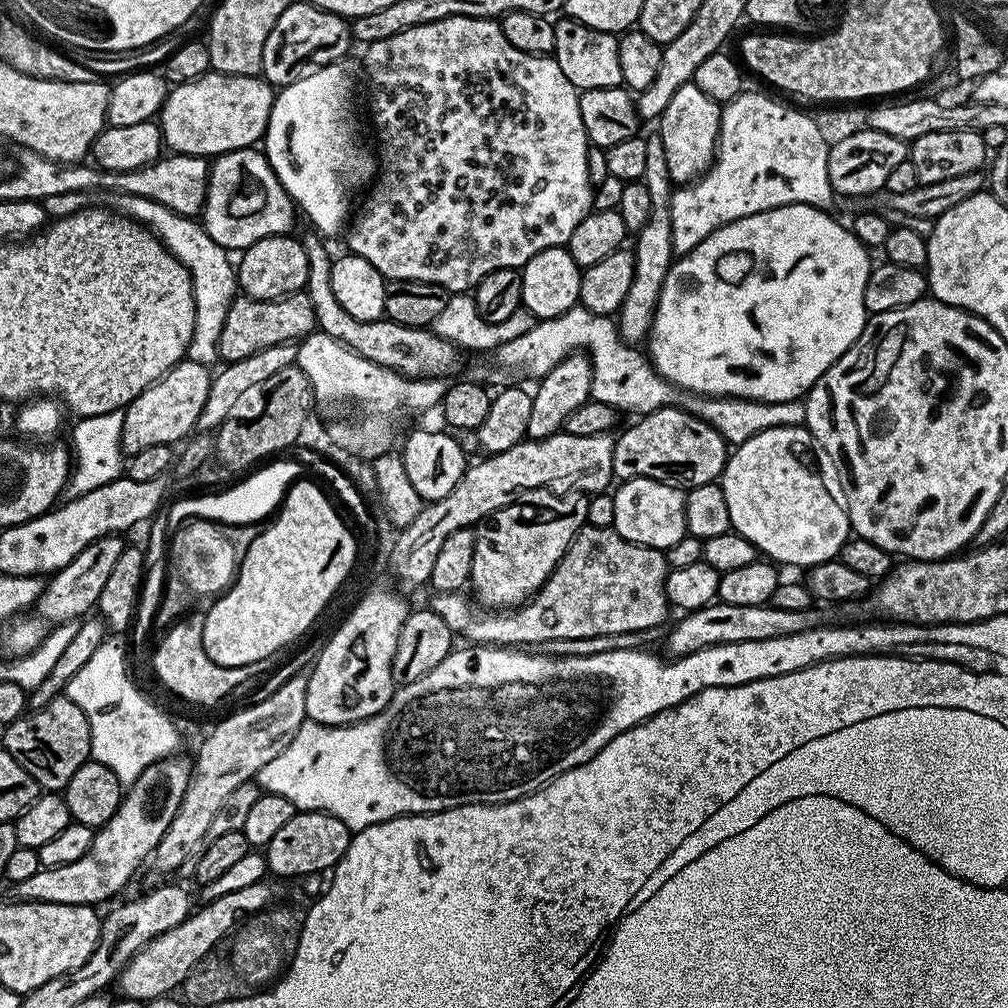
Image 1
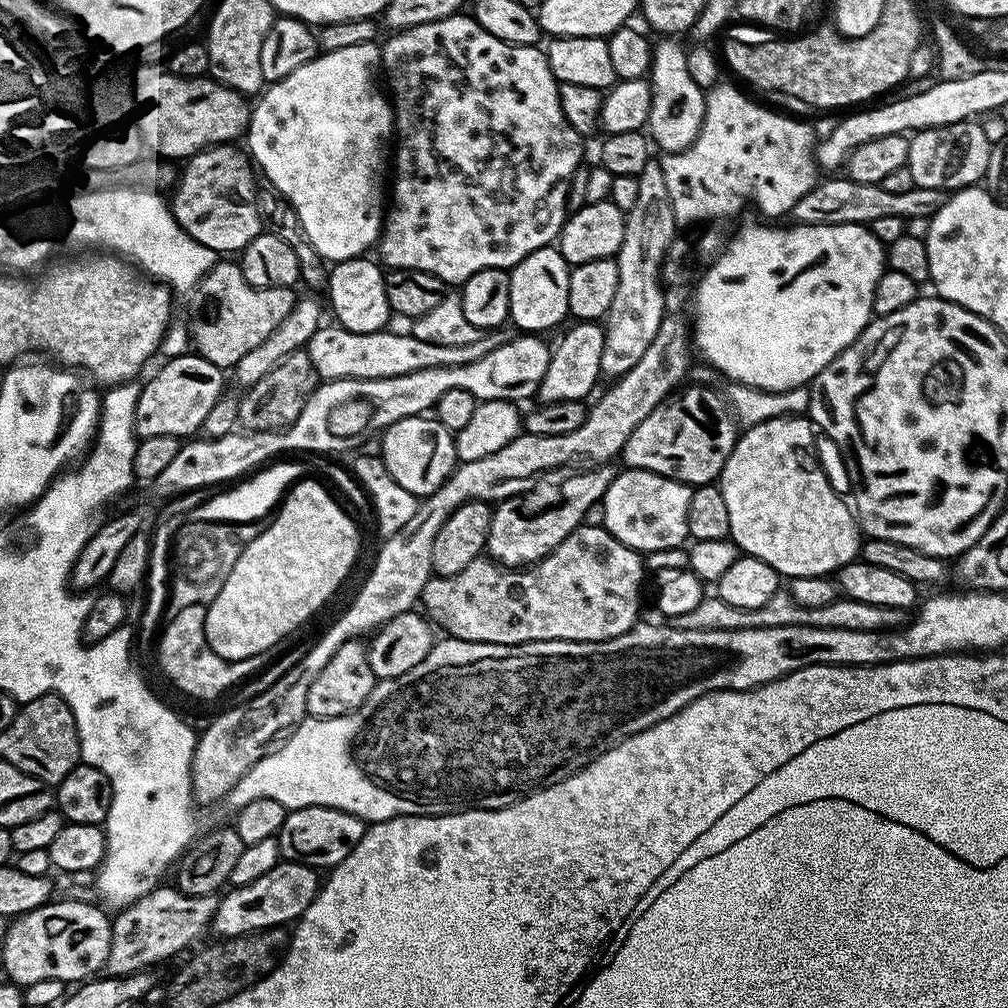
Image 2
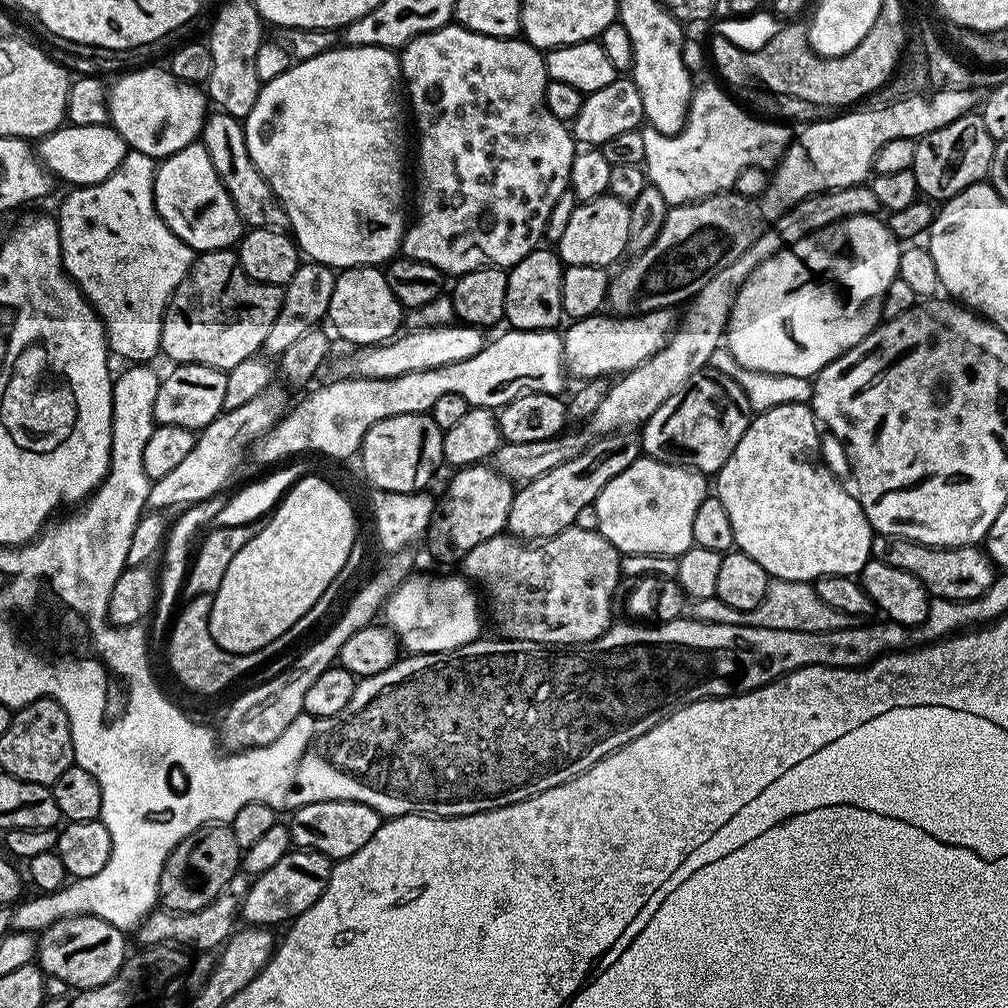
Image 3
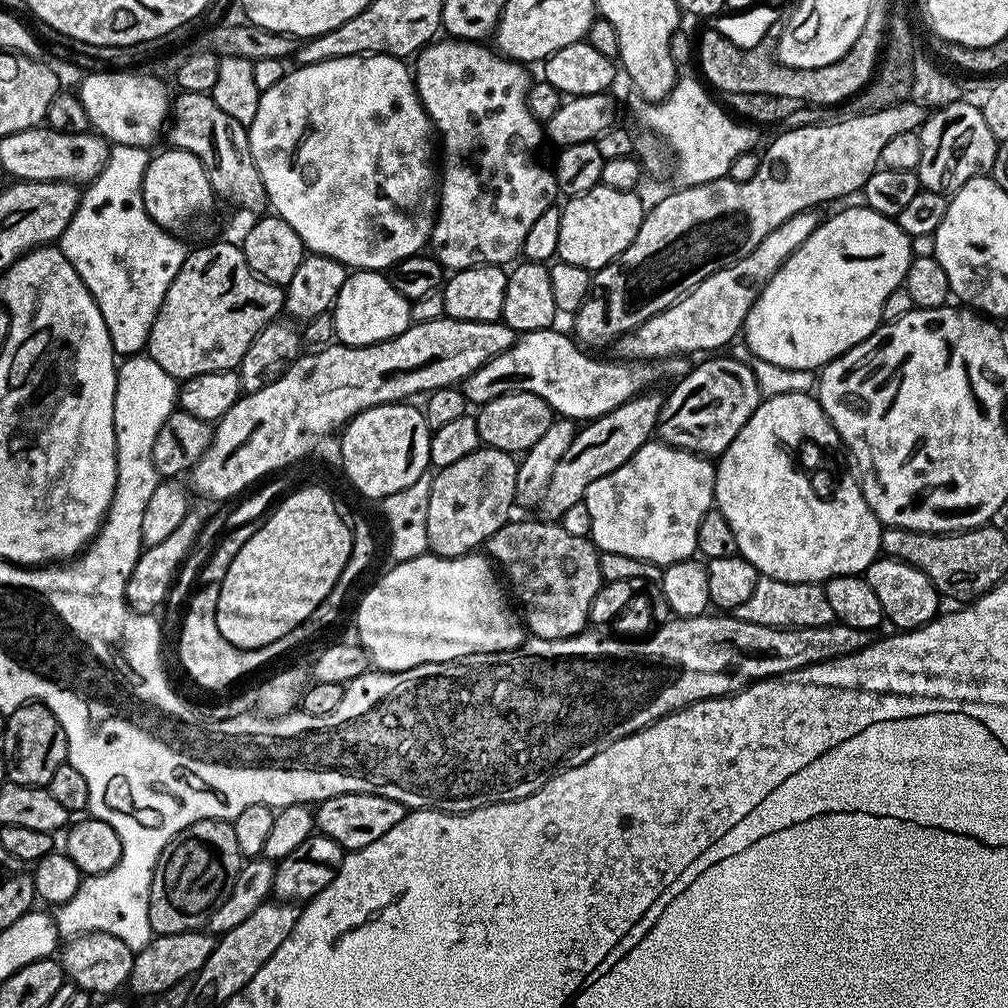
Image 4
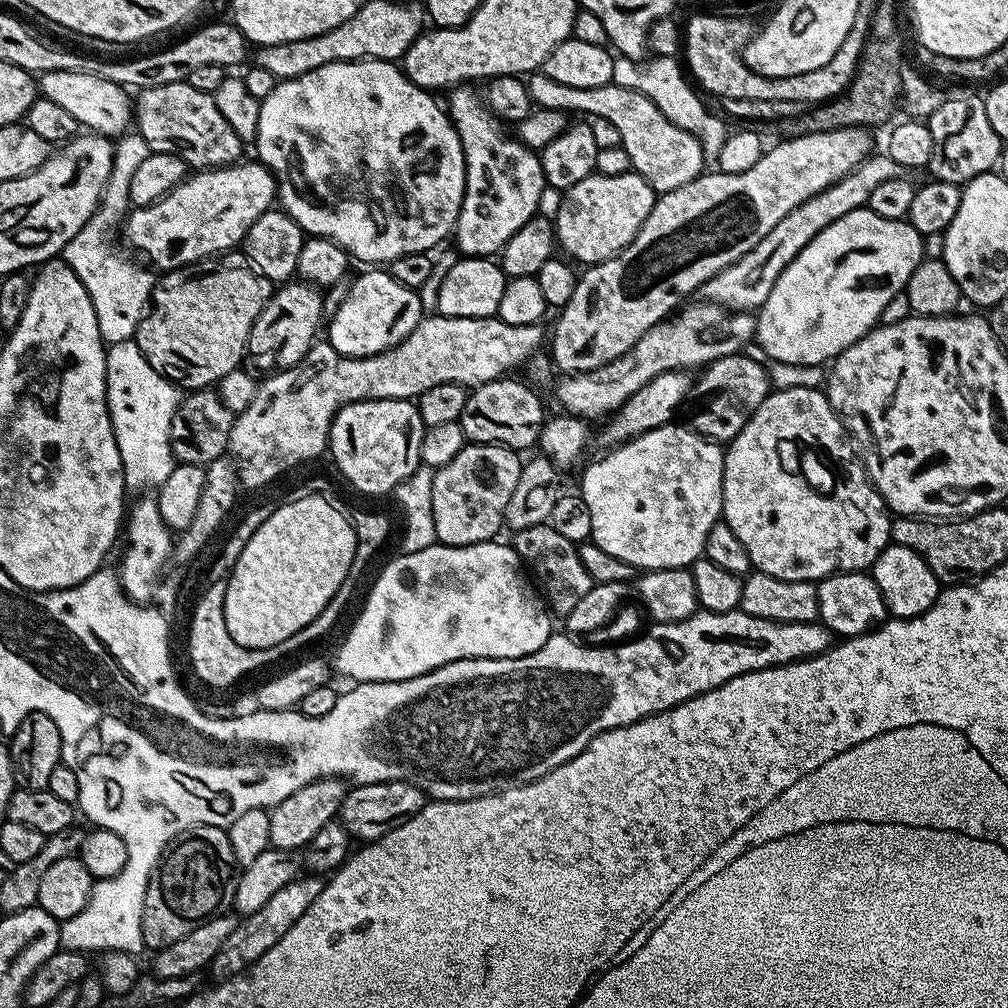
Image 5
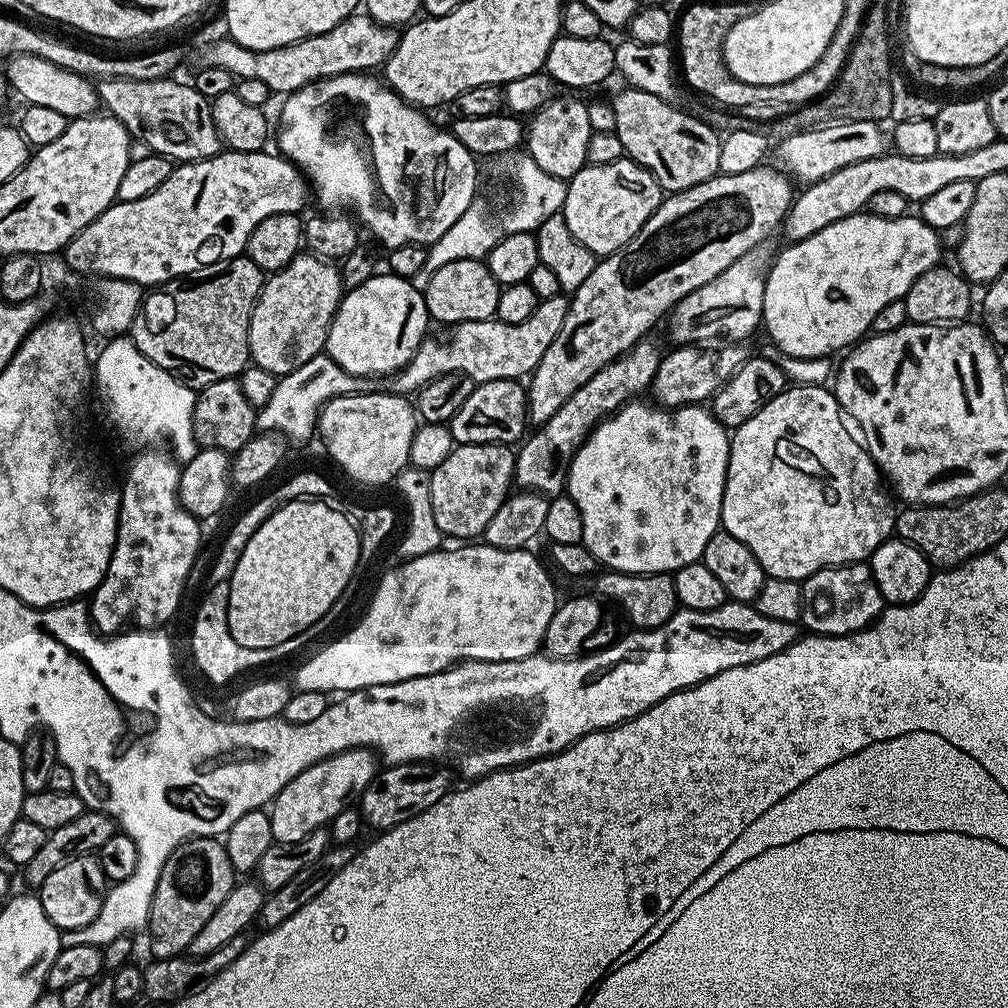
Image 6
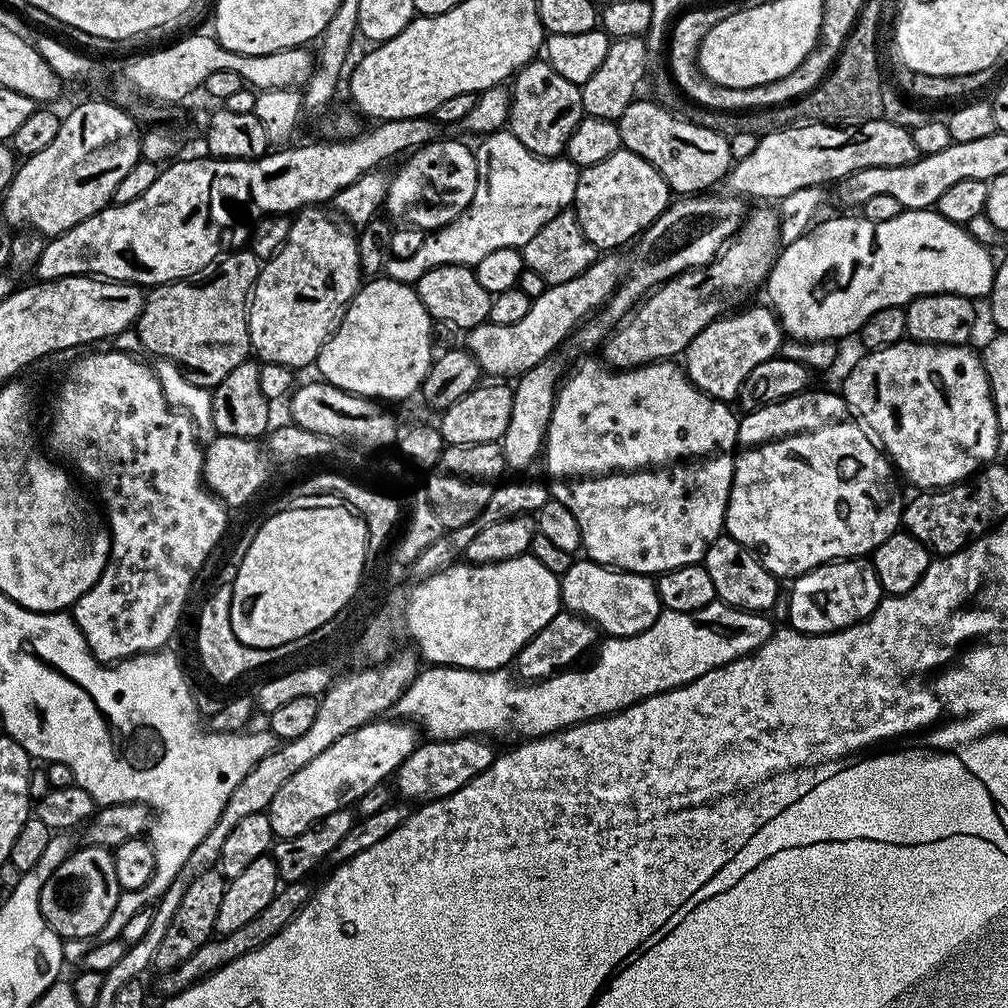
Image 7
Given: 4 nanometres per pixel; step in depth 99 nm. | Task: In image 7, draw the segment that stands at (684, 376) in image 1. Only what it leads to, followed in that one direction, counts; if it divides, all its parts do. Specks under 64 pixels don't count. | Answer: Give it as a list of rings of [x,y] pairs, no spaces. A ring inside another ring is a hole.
[[[918,208],[915,210],[901,210],[898,218],[890,218],[890,222],[870,222],[864,219],[860,214],[844,214],[848,216],[836,216],[833,220],[821,219],[810,231],[802,238],[798,238],[793,244],[786,244],[781,247],[772,273],[768,275],[766,289],[768,288],[768,300],[776,317],[780,320],[785,333],[794,340],[834,340],[839,341],[840,336],[848,336],[859,333],[860,327],[874,314],[874,310],[886,310],[886,306],[906,306],[916,296],[925,296],[926,294],[936,294],[938,292],[949,292],[950,294],[962,294],[973,298],[987,297],[992,290],[992,283],[996,277],[996,264],[994,256],[987,252],[974,237],[968,233],[969,229],[962,224],[955,224],[942,214],[927,208]]]

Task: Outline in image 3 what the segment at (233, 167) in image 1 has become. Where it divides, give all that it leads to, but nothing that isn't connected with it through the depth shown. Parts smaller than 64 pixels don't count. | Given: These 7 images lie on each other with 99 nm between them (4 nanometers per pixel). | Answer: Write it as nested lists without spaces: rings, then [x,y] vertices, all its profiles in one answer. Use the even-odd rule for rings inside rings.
[[[203,143],[187,144],[172,156],[165,156],[156,165],[156,177],[152,180],[152,193],[158,214],[166,226],[186,246],[190,246],[193,253],[219,252],[228,250],[239,241],[242,235],[242,221],[228,191],[218,178],[214,166],[210,162],[210,154],[206,154]]]

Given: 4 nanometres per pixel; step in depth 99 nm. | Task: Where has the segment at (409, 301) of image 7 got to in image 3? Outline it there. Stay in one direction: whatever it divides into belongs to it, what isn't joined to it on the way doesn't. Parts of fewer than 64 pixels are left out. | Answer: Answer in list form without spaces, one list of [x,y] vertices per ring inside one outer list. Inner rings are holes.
[[[379,267],[345,268],[336,277],[334,294],[330,294],[327,319],[332,320],[337,334],[352,344],[383,344],[391,341],[401,331],[402,306],[398,298],[394,298],[388,277]]]

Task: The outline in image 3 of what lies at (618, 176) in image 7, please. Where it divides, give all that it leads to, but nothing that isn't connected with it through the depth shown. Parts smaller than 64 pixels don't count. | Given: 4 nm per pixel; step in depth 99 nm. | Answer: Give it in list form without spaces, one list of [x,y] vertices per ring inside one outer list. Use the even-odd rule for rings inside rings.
[[[609,194],[577,203],[574,214],[570,214],[570,222],[566,222],[566,231],[558,241],[558,255],[561,261],[565,265],[574,266],[612,266],[620,255],[629,251],[630,214],[629,205]]]

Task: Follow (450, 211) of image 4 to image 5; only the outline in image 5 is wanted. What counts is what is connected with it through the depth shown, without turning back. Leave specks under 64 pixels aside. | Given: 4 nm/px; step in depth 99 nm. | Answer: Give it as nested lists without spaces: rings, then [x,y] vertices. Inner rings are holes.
[[[453,87],[448,104],[446,100],[448,118],[456,125],[464,155],[464,197],[456,218],[454,240],[456,236],[456,248],[461,257],[492,258],[503,252],[506,242],[510,242],[510,238],[514,238],[514,234],[518,234],[518,230],[541,211],[540,199],[546,193],[546,185],[539,155],[516,138],[507,140],[504,137],[505,125],[488,111],[481,93],[472,88],[475,87]]]

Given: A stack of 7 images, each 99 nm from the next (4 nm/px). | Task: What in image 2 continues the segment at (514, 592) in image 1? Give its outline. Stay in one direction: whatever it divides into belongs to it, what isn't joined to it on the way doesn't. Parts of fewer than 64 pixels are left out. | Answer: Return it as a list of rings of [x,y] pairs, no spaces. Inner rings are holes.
[[[592,466],[587,470],[580,470],[584,472],[576,472],[573,476],[566,477],[557,488],[544,488],[541,492],[528,492],[525,496],[513,494],[507,500],[499,501],[492,508],[487,555],[506,568],[523,568],[553,552],[573,530],[584,523],[586,510],[590,510],[590,506],[603,501],[614,475],[613,469],[610,469],[611,467],[608,466]]]

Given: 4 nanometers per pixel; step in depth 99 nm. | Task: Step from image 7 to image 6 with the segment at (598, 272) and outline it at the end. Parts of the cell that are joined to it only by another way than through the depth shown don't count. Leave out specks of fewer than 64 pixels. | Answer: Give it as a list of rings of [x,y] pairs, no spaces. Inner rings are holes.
[[[561,294],[537,303],[534,314],[526,322],[507,324],[498,319],[462,322],[451,329],[448,340],[426,338],[418,346],[414,358],[391,377],[391,391],[396,394],[415,394],[442,374],[461,372],[477,384],[491,380],[520,380],[527,377],[542,362],[542,354],[550,350],[550,342],[558,338],[562,322],[566,322],[569,297]]]

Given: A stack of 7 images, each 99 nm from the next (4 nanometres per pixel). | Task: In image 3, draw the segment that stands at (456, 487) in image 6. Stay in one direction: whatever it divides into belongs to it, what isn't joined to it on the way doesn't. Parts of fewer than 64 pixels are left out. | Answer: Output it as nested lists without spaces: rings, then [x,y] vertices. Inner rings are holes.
[[[487,463],[472,464],[468,468],[461,468],[451,474],[453,475],[452,481],[449,482],[444,497],[440,496],[435,505],[435,512],[428,526],[426,543],[428,542],[428,552],[434,559],[441,560],[444,564],[453,563],[452,565],[455,565],[463,560],[466,554],[470,554],[470,550],[474,550],[474,546],[486,542],[486,538],[501,535],[507,529],[514,484],[513,481],[507,480],[503,474],[496,471],[495,467],[489,466]]]

